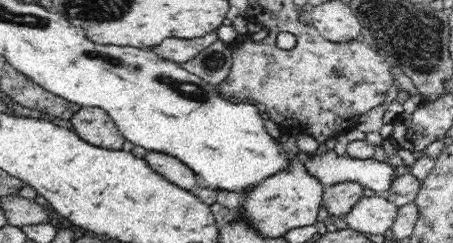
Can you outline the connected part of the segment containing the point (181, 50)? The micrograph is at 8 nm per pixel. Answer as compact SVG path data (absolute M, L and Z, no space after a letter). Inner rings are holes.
M216 31L204 35L204 37L196 37L196 39L164 39L158 47L154 47L154 51L170 61L178 61L178 63L186 63L190 59L194 59L202 49L206 49L208 45L212 45L218 39Z

